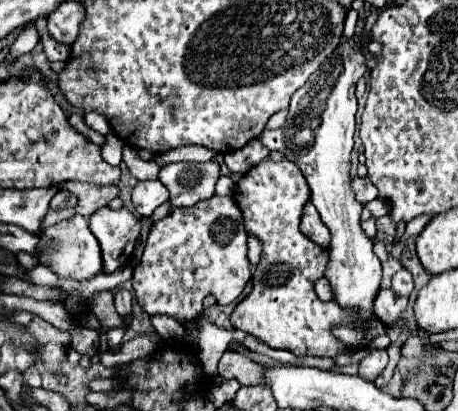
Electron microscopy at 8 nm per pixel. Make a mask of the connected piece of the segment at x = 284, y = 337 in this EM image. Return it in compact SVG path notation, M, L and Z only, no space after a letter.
M285 157L281 161L263 159L233 187L233 199L243 213L245 231L263 243L263 253L253 273L253 289L231 313L231 323L271 349L285 349L293 355L335 357L347 349L329 329L331 323L345 321L347 315L341 313L343 309L339 305L321 301L313 291L313 283L325 273L329 255L327 249L321 249L299 231L301 213L309 197L311 193L303 173Z

